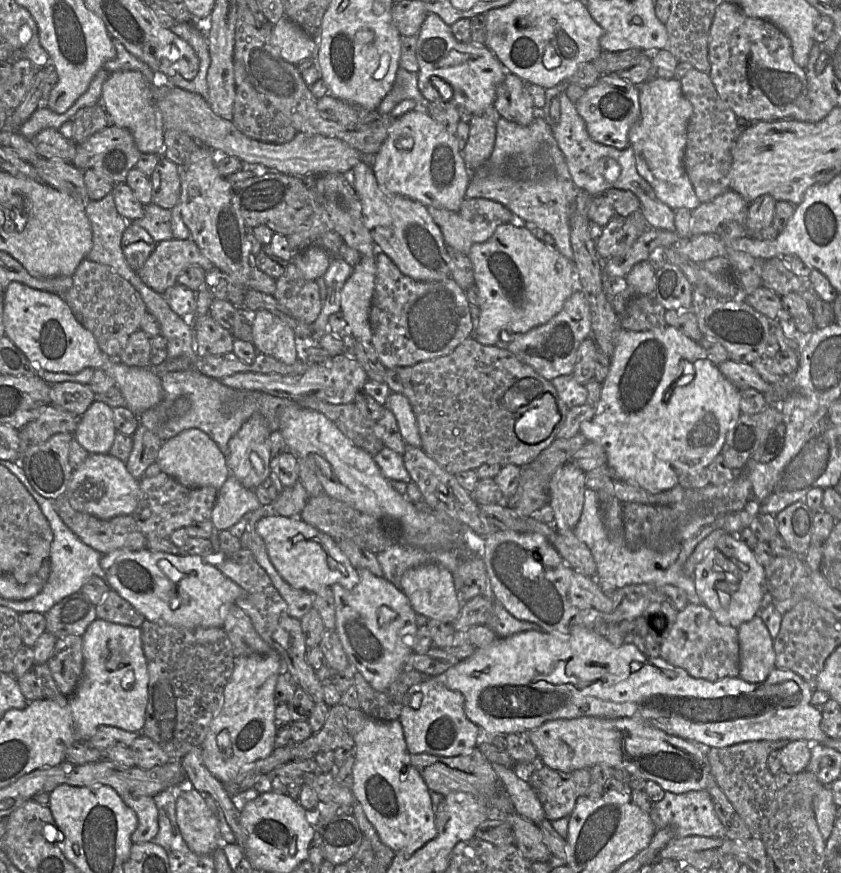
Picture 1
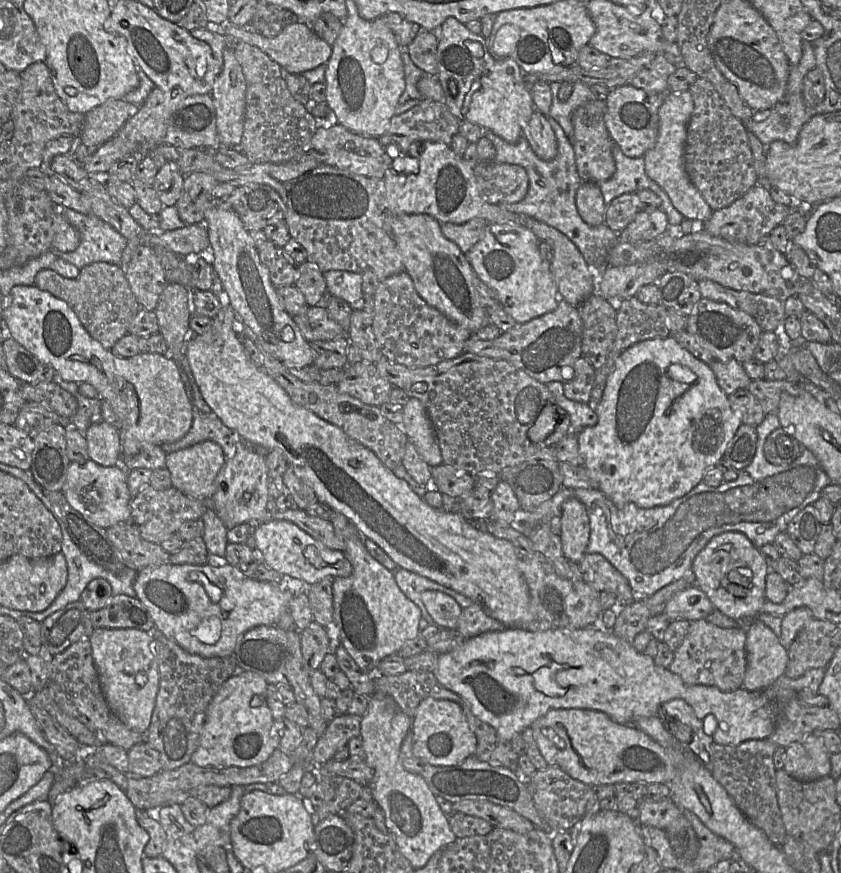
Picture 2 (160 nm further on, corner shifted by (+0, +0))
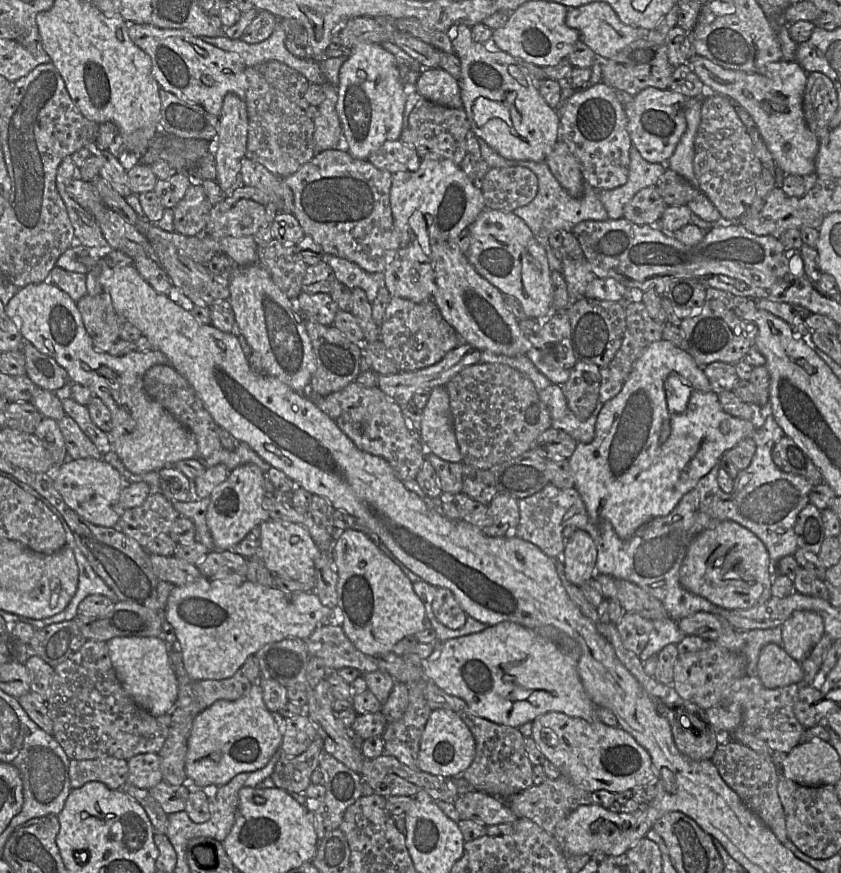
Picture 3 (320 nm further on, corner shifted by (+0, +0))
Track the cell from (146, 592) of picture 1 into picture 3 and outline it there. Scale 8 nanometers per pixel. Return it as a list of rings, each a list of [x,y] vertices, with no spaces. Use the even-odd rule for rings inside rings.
[[[206,577],[183,586],[174,586],[168,596],[164,616],[181,645],[184,668],[194,682],[230,678],[249,656],[254,656],[264,645],[287,638],[306,640],[319,626],[335,619],[334,609],[322,605],[313,593],[282,591],[247,579],[240,584],[230,584]]]

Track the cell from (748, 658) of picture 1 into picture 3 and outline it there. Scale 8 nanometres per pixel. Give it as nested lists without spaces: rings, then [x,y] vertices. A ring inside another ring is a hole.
[[[769,643],[760,652],[756,676],[769,689],[801,684],[804,672],[781,645]]]

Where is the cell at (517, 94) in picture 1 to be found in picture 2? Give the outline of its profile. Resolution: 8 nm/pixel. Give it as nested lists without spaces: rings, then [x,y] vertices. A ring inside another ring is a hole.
[[[535,110],[528,122],[524,123],[522,135],[540,159],[550,161],[556,157],[558,146],[555,133],[540,111]]]

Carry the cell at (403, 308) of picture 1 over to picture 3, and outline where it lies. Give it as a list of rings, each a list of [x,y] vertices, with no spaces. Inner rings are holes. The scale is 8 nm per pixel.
[[[393,296],[379,327],[379,340],[395,362],[399,372],[412,372],[439,362],[461,343],[457,331],[440,314],[434,301],[415,303]]]

